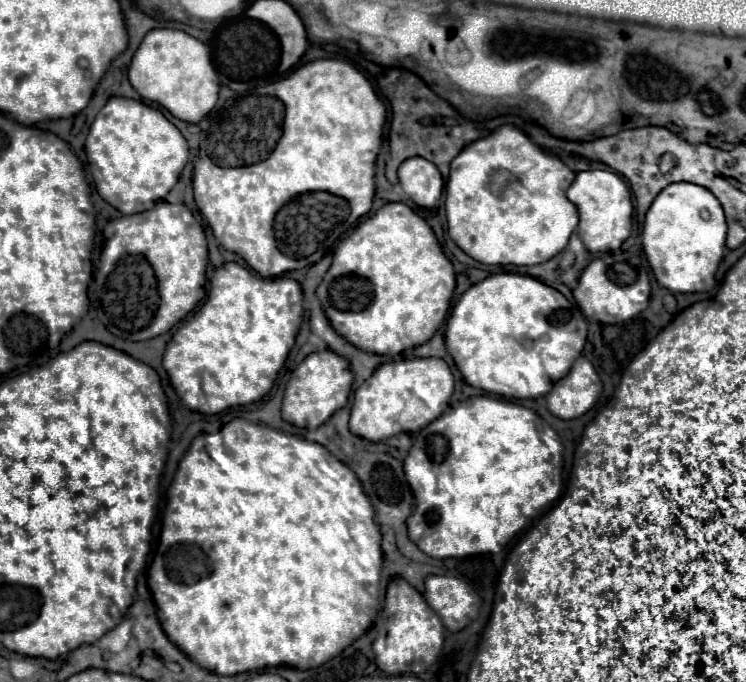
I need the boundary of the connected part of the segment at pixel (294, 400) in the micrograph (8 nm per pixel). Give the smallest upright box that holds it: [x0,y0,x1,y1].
[282,350,352,430]

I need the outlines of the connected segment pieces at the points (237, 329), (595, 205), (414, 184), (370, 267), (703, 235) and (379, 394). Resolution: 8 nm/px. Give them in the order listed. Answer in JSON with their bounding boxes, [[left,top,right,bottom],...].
[[164,262,302,414],[568,170,632,254],[398,156,442,208],[316,216,456,354],[642,184,726,292],[350,358,454,442]]

